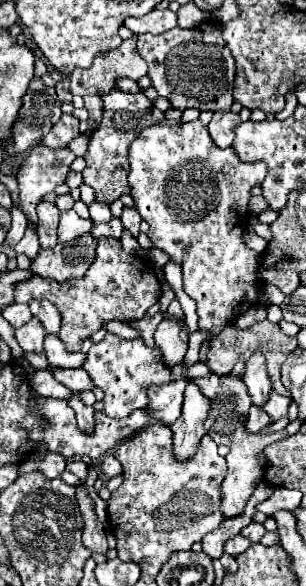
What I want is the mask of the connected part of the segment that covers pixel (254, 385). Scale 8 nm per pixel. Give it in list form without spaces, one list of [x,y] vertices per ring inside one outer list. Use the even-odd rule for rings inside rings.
[[[254,352],[246,360],[246,370],[244,370],[242,380],[248,386],[252,402],[256,406],[262,406],[264,400],[268,400],[268,394],[272,390],[272,382],[270,382],[268,372],[266,372],[266,358],[262,352]]]

